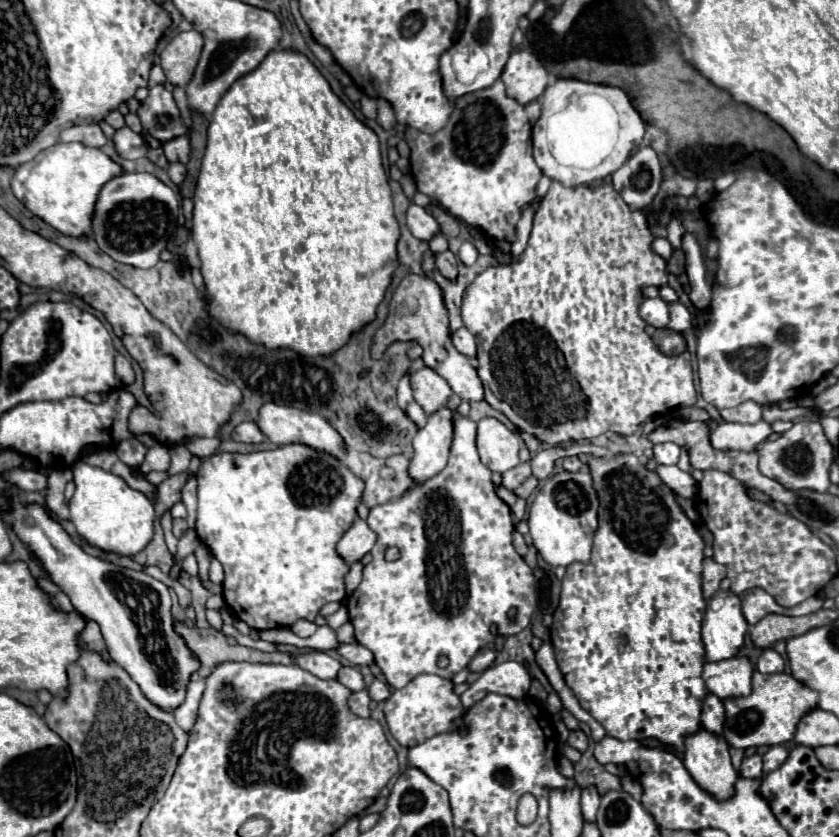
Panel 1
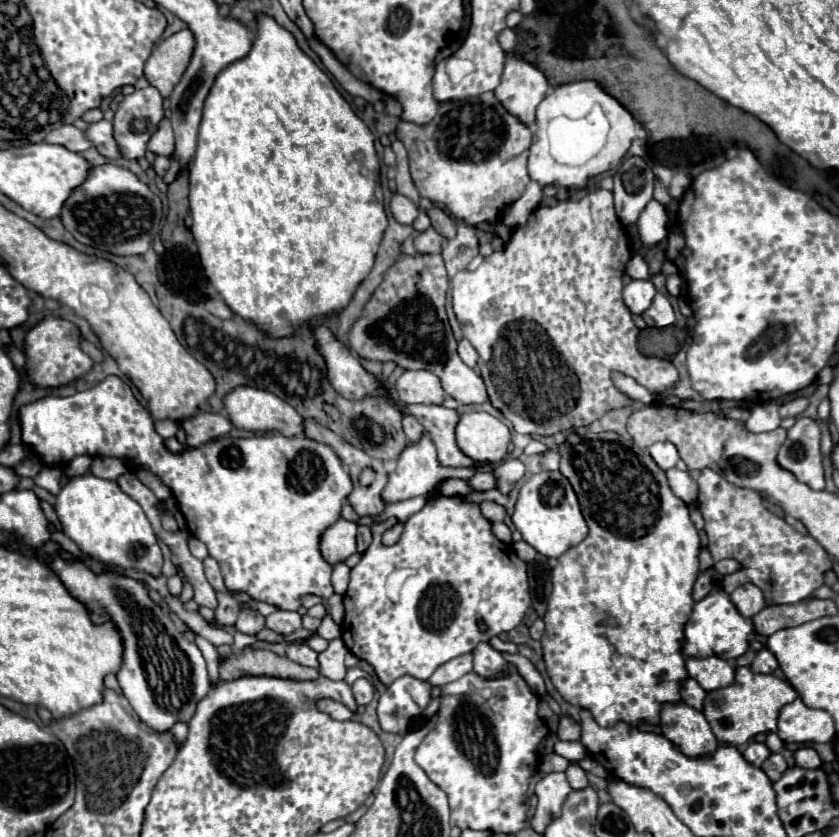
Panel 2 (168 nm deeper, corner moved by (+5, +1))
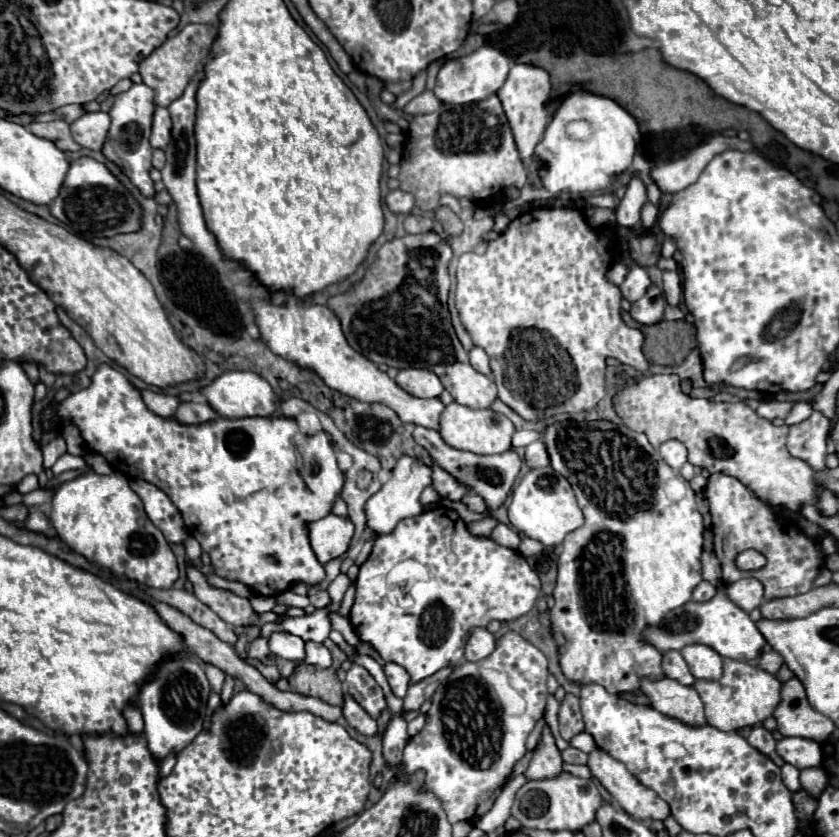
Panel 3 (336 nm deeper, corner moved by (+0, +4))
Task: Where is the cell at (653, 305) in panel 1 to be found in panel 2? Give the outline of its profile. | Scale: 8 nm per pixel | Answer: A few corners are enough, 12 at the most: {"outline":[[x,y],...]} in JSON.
{"outline":[[631,281],[623,301],[631,313],[643,315],[655,293],[651,281]]}

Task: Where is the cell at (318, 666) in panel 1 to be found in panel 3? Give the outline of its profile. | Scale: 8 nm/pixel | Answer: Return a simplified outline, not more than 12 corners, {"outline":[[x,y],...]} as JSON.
{"outline":[[272,632],[268,648],[284,660],[304,658],[304,640]]}

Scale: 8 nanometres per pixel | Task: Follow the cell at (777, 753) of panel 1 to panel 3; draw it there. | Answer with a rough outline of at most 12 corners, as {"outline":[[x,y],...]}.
{"outline":[[782,766],[782,780],[790,792],[800,790],[800,770]]}

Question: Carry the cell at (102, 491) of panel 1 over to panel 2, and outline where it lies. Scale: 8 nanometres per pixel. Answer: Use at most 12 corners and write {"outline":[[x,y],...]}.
{"outline":[[91,473],[61,489],[63,533],[151,575],[163,557],[141,505]]}

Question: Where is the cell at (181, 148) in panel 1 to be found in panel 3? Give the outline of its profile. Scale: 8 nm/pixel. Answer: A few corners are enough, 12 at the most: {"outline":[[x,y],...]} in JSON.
{"outline":[[156,108],[152,148],[166,148],[172,122],[168,108]]}

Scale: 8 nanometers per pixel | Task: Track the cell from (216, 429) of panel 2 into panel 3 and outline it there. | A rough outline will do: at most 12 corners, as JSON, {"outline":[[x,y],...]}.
{"outline":[[180,402],[180,424],[202,424],[216,418],[206,402]]}

